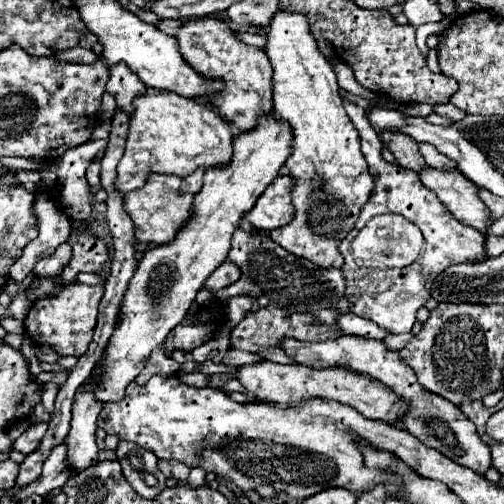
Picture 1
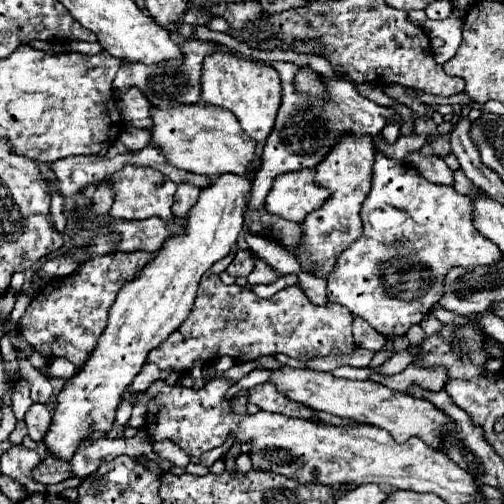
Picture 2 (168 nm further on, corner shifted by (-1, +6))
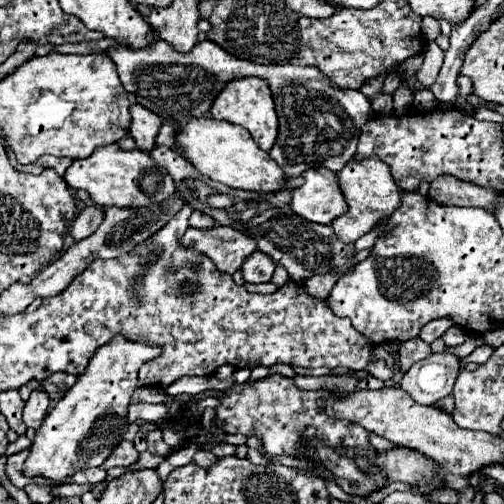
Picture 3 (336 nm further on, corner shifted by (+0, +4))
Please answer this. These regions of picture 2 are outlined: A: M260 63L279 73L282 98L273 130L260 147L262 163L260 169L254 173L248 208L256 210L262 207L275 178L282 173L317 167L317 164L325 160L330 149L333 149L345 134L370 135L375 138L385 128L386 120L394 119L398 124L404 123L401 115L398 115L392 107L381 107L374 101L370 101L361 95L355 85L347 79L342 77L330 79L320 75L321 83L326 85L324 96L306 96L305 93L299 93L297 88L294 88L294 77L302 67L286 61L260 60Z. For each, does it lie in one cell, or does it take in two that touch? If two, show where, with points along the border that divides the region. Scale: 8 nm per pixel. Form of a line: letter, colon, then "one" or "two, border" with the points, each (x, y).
A: one

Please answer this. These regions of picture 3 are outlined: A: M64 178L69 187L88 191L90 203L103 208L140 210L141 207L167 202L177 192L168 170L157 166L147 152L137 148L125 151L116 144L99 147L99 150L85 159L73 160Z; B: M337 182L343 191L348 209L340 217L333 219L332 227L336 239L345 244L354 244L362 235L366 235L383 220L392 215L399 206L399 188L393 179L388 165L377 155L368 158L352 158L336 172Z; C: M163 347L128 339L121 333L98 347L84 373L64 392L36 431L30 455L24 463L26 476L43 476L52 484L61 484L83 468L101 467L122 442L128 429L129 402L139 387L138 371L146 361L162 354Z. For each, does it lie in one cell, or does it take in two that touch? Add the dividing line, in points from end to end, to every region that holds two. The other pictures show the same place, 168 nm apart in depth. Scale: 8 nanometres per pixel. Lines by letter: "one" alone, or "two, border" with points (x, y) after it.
A: one
B: one
C: one

